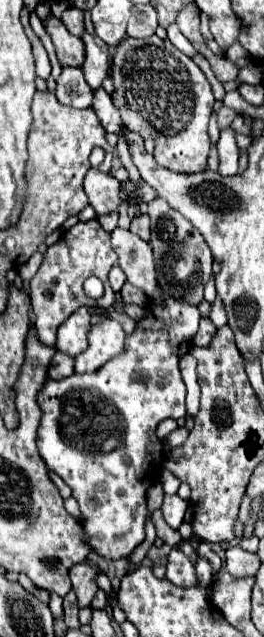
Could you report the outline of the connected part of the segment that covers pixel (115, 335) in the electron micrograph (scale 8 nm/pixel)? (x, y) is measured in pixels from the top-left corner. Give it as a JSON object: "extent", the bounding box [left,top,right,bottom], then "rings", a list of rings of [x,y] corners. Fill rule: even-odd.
{"extent":[75,319,125,373],"rings":[[[103,319],[97,325],[91,325],[91,331],[87,335],[89,347],[75,357],[75,371],[77,373],[93,373],[101,365],[105,365],[109,359],[117,357],[123,351],[125,345],[125,331],[123,327],[113,319]]]}

